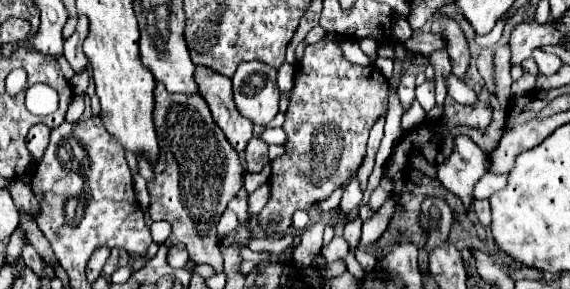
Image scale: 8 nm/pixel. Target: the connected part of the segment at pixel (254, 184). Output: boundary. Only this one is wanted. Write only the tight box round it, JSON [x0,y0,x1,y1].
[244,164,270,192]

